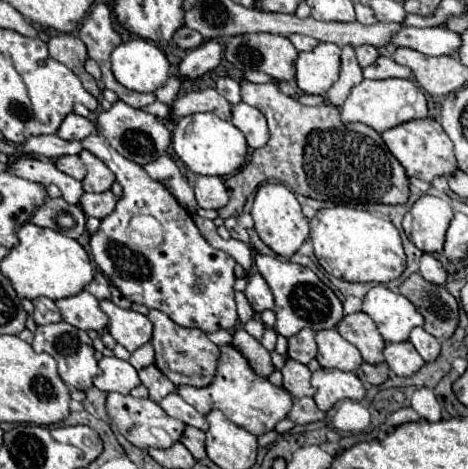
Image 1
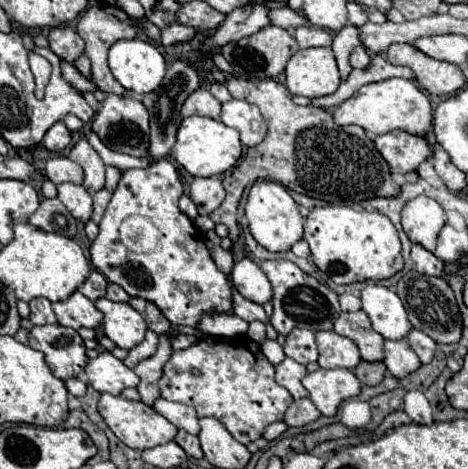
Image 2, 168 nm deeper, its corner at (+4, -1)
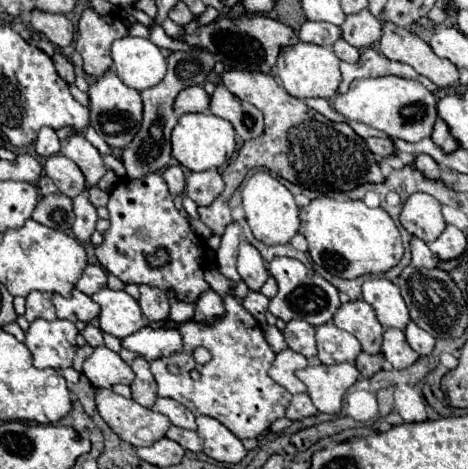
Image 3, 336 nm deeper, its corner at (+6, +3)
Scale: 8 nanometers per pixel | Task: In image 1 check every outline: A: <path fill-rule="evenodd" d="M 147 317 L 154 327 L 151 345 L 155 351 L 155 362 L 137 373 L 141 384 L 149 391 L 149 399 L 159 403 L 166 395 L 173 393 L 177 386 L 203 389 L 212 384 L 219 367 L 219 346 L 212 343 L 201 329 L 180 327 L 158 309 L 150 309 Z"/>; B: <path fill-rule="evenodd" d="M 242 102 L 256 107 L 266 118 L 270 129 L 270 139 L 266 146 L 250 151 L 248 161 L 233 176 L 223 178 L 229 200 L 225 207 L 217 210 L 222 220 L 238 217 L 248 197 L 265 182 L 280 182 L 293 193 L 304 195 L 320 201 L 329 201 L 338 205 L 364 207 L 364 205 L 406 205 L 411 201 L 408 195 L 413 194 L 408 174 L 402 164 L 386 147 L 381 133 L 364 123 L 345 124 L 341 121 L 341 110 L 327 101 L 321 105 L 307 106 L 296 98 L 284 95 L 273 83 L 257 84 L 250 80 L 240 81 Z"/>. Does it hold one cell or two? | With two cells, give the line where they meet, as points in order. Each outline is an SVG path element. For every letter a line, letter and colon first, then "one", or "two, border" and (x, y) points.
A: two, border (153, 365), (165, 374), (177, 385)
B: one

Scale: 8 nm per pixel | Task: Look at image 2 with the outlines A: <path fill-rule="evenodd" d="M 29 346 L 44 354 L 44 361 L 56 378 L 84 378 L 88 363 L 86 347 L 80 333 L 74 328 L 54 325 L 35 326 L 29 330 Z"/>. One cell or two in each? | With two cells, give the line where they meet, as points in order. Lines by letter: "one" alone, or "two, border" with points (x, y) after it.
A: one

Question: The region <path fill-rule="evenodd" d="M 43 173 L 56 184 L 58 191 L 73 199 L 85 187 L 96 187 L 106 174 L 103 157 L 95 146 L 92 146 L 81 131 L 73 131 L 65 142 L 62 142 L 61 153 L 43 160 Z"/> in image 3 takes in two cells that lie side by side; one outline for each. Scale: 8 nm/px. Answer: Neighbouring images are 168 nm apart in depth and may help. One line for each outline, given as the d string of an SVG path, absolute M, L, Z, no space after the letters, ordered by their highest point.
M73 131L65 142L62 142L61 153L74 161L82 171L85 187L96 187L106 174L103 157L95 146L92 146L81 131Z
M62 153L54 154L43 160L43 173L56 184L58 191L73 199L85 188L82 171L74 161Z

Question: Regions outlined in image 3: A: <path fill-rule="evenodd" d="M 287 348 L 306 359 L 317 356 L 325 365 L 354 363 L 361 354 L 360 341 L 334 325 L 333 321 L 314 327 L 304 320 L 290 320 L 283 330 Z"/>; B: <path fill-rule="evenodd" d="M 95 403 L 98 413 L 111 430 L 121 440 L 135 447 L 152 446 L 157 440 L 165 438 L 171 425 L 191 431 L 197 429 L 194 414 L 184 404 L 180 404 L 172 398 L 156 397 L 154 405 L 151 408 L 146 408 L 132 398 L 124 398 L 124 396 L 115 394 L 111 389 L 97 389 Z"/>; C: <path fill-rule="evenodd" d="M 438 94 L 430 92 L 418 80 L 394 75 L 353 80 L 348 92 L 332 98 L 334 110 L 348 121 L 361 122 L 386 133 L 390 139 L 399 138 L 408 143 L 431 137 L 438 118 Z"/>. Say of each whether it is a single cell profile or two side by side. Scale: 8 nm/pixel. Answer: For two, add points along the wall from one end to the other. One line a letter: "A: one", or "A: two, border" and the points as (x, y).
A: two, border (315, 327), (314, 340), (317, 355)
B: two, border (150, 409), (162, 413), (171, 424)
C: one

